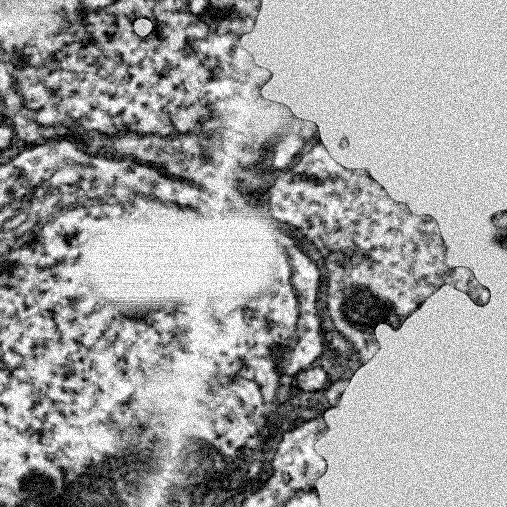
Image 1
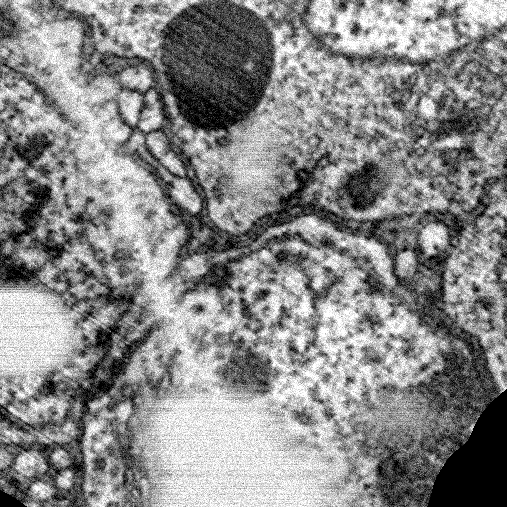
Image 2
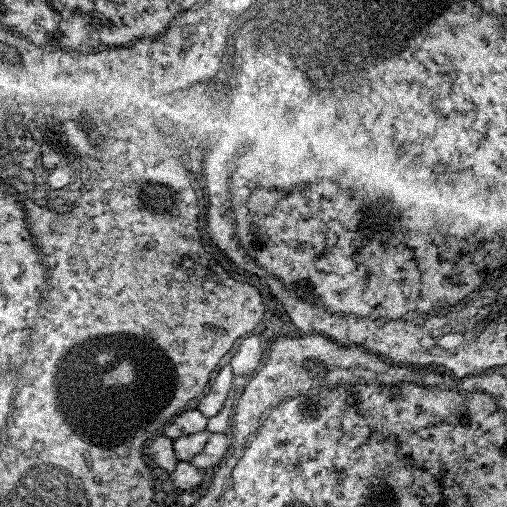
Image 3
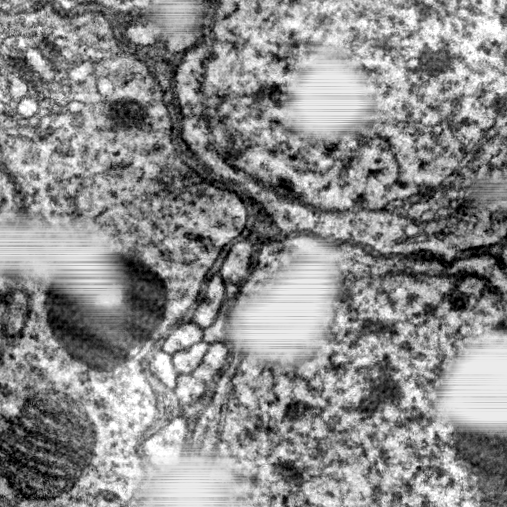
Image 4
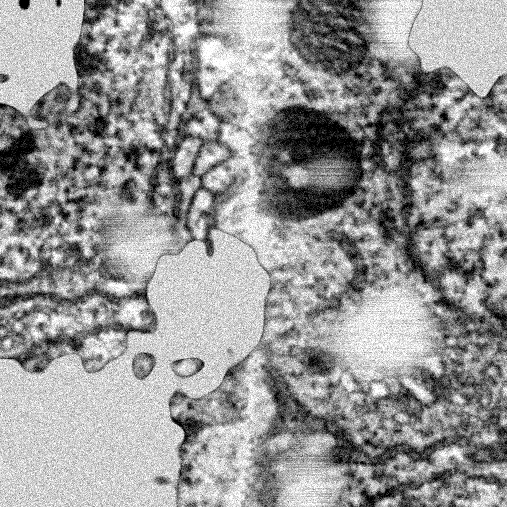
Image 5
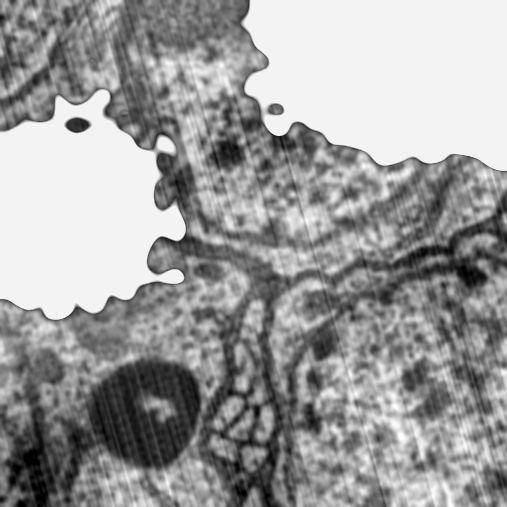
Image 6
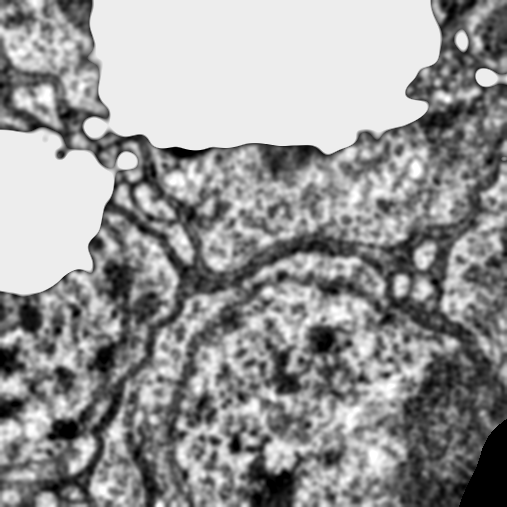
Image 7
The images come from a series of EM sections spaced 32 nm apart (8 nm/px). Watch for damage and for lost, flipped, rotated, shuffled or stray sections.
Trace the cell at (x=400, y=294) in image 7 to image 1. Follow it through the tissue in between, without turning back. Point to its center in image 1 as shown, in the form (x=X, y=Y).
(x=312, y=378)

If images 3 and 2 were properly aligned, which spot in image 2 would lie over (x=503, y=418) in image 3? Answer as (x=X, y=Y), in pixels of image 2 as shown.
(x=32, y=424)

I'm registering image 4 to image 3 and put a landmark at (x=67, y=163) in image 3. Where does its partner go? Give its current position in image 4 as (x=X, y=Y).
(x=35, y=90)

